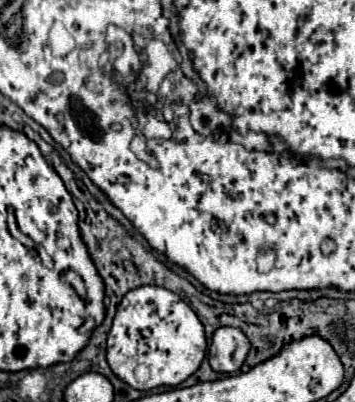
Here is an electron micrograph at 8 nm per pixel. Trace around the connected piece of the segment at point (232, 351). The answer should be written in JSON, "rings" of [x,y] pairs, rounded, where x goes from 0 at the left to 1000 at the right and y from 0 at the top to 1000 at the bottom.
{"rings":[[[620,813],[603,823],[597,858],[586,868],[586,898],[603,923],[659,928],[682,913],[704,873],[704,848],[665,813]]]}

